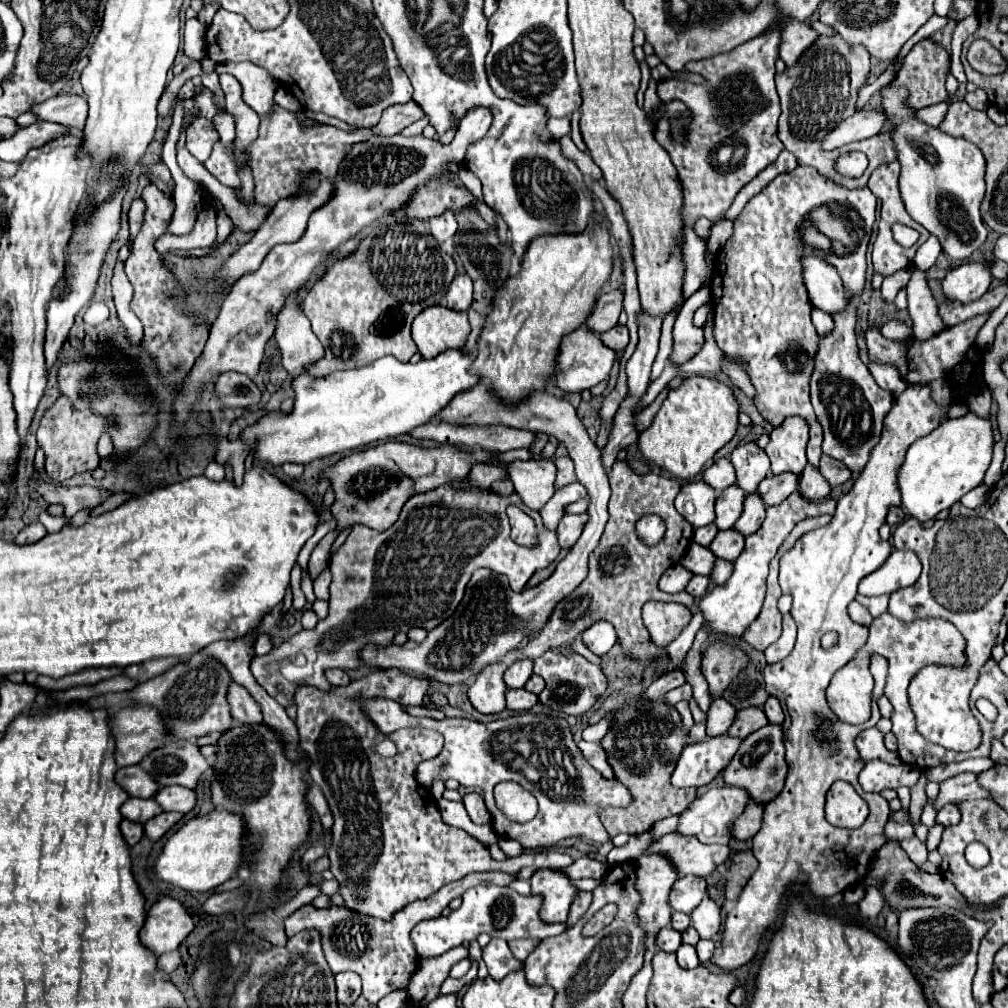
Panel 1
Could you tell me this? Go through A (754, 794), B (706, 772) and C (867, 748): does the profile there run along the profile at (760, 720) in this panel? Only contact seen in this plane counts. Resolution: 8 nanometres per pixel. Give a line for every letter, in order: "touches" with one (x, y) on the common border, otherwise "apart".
A: touches (754, 731)
B: touches (733, 737)
C: apart

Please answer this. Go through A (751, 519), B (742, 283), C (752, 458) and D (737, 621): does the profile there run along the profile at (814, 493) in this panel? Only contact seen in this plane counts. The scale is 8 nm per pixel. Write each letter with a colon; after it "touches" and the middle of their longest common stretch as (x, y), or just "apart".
A: apart
B: touches (812, 466)
C: apart
D: touches (810, 499)

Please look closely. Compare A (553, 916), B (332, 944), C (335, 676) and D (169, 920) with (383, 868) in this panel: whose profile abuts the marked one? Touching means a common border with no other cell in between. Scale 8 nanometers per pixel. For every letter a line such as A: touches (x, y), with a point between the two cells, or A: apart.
A: touches (548, 868)
B: touches (424, 897)
C: touches (342, 686)
D: apart

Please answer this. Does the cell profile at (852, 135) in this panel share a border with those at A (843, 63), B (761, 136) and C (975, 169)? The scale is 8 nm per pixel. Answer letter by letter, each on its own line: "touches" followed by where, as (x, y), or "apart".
A: touches (845, 144)
B: apart
C: touches (884, 114)

